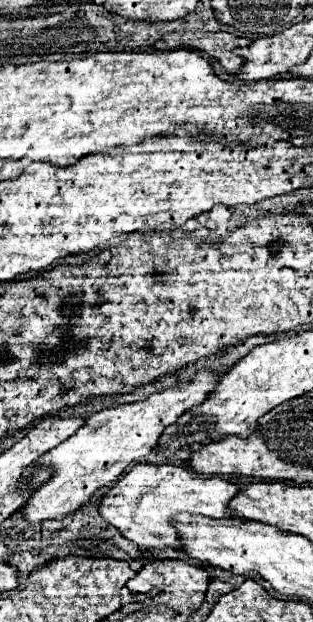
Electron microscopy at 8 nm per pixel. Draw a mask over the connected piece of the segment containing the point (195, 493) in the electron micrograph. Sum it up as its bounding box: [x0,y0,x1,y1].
[100,464,240,550]

